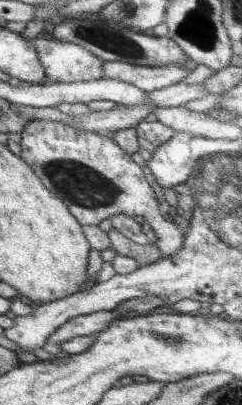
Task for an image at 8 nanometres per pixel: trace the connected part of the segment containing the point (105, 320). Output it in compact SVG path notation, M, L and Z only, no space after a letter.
M98 311L68 319L56 332L52 333L43 348L53 356L59 357L63 355L60 349L63 342L74 337L102 332L113 320L115 320L115 314L112 311Z

